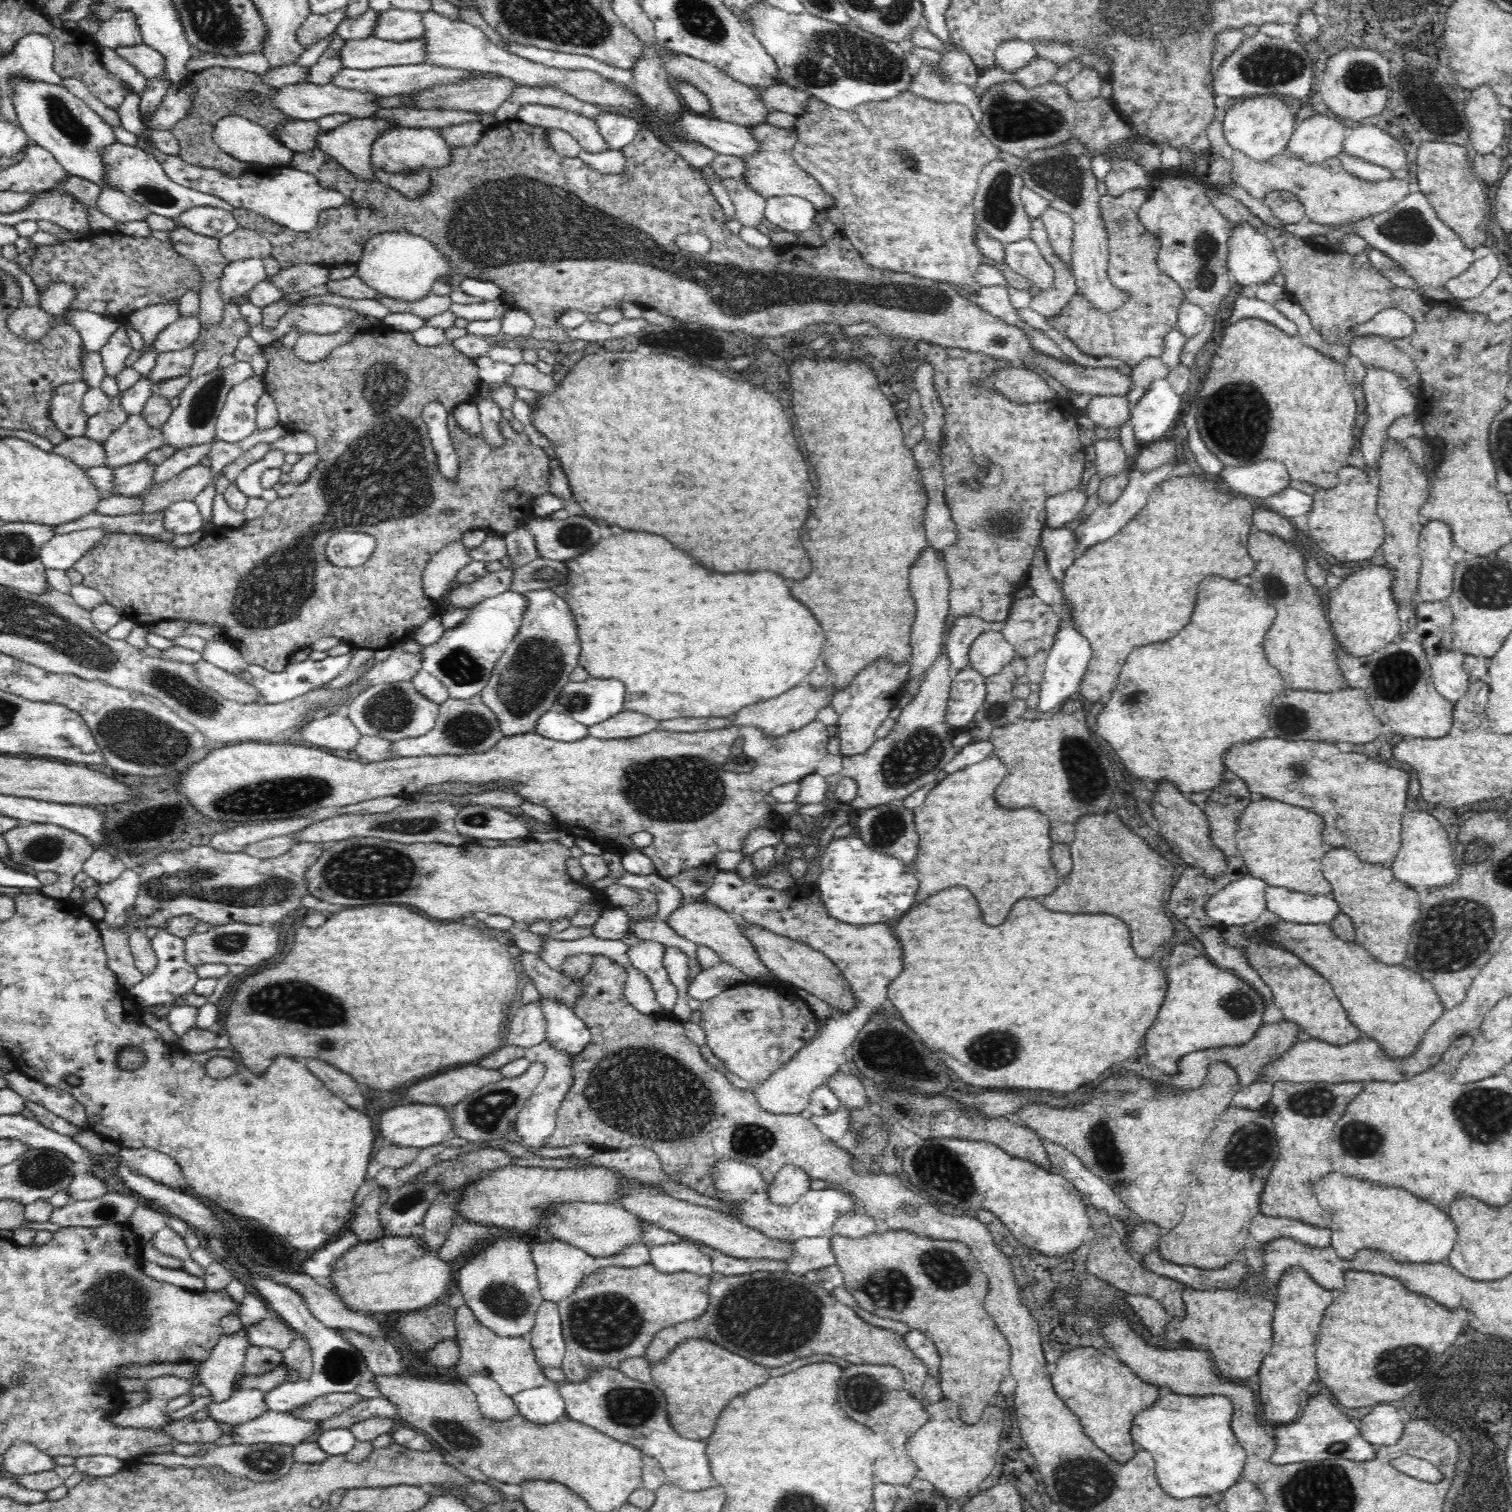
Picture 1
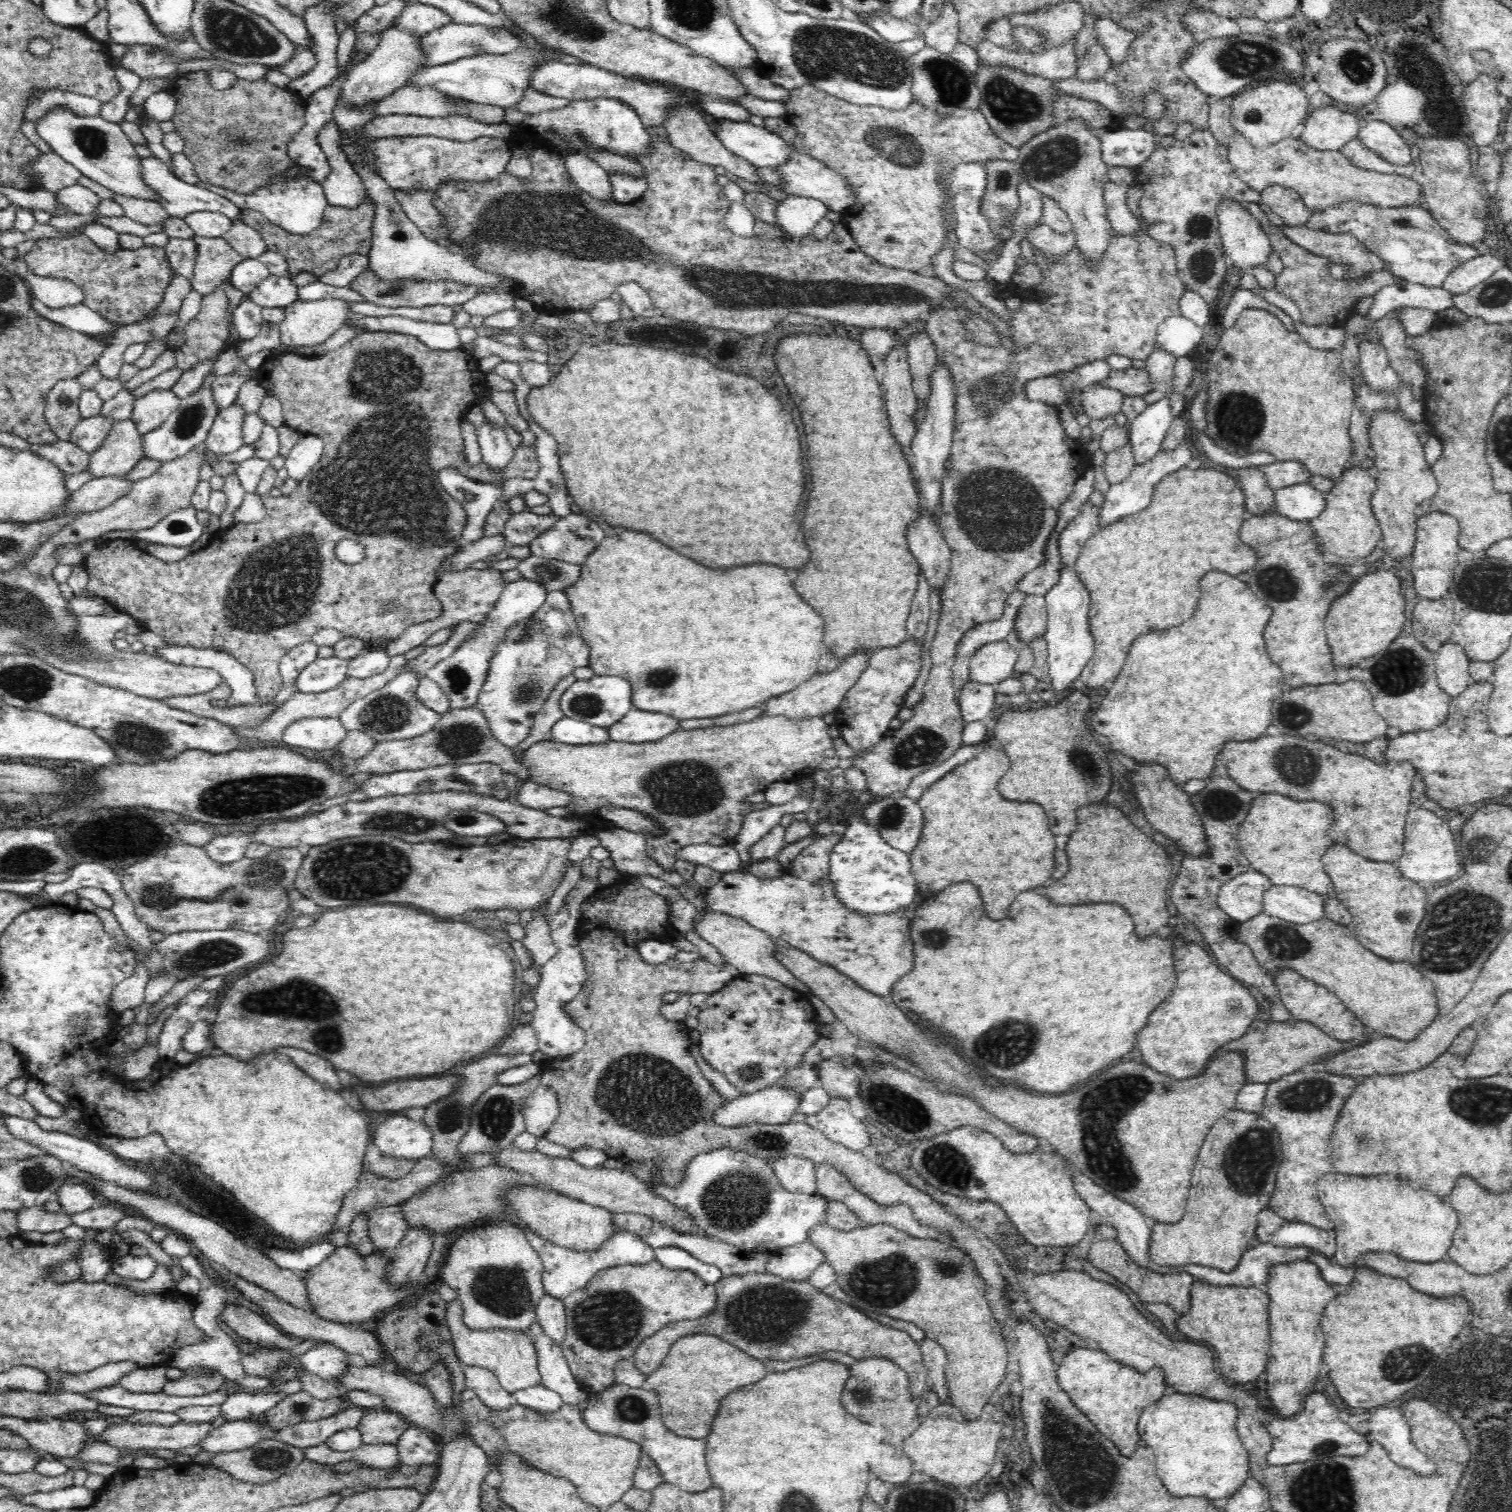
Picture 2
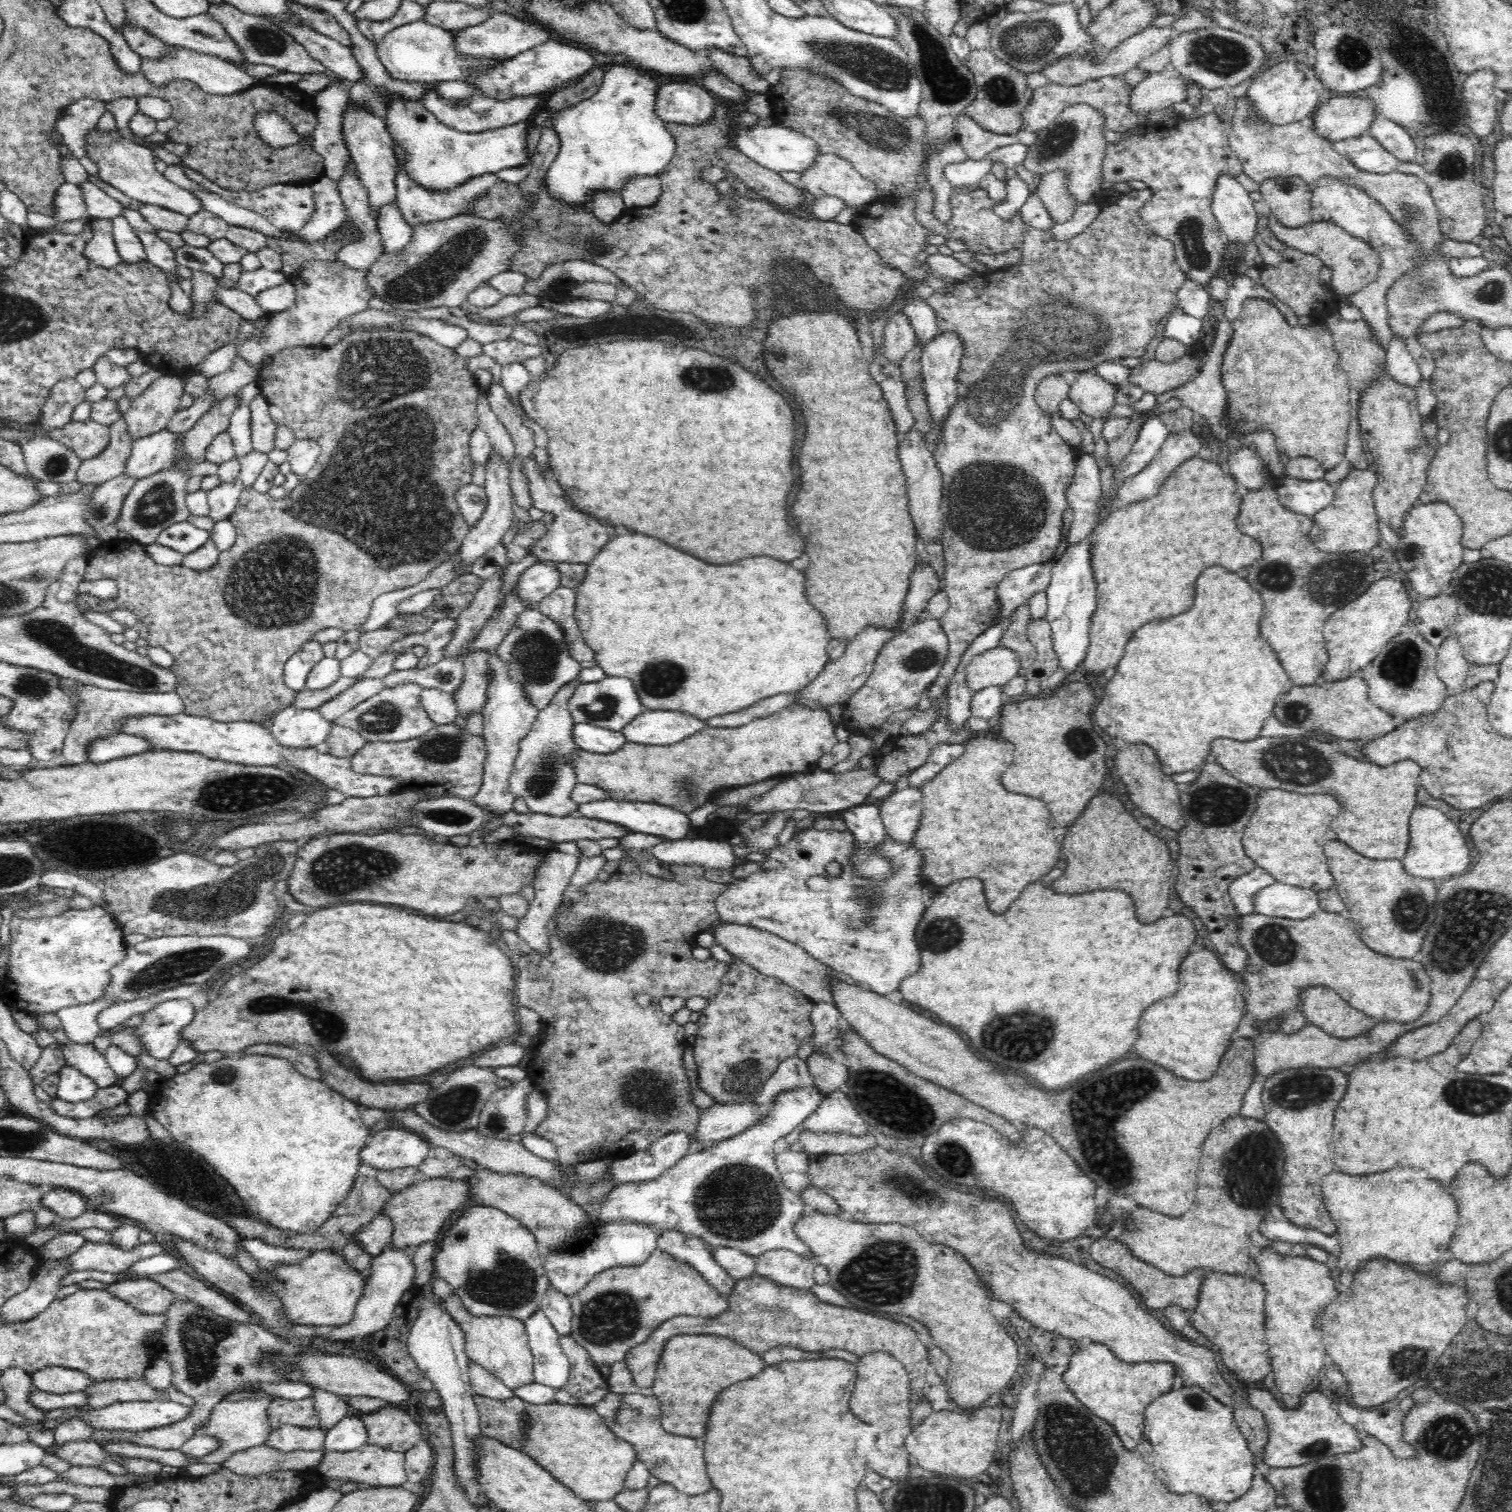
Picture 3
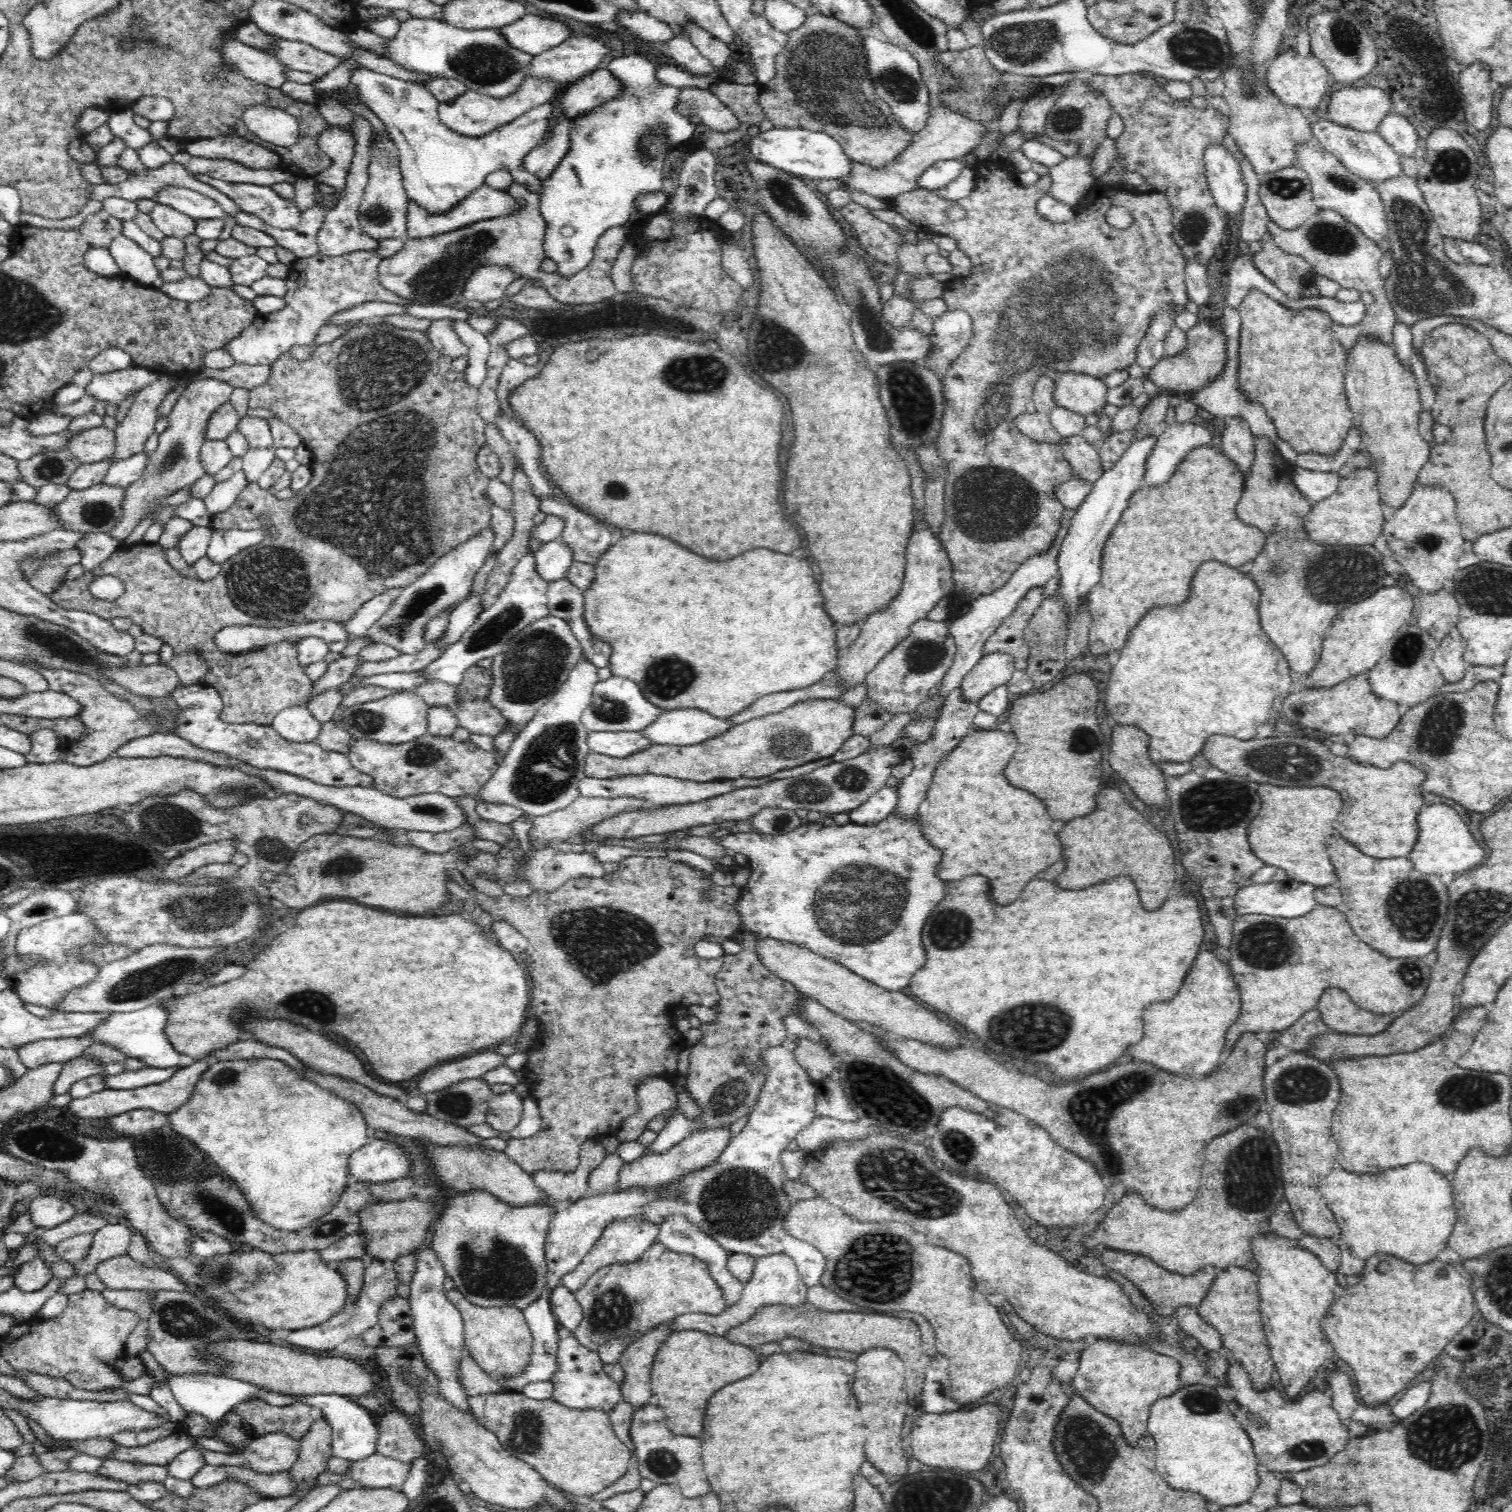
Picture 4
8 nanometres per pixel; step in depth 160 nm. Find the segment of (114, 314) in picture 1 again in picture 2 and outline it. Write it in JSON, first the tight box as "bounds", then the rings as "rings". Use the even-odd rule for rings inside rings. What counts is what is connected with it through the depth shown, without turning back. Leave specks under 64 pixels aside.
{"bounds":[23,234,172,330],"rings":[[[76,234],[63,239],[38,239],[23,259],[30,271],[36,275],[65,278],[76,283],[84,291],[83,303],[108,321],[116,323],[115,330],[122,325],[142,322],[143,318],[162,302],[166,289],[172,282],[172,267],[164,249],[144,244],[136,250],[120,248],[115,253],[106,253],[84,234]]]}

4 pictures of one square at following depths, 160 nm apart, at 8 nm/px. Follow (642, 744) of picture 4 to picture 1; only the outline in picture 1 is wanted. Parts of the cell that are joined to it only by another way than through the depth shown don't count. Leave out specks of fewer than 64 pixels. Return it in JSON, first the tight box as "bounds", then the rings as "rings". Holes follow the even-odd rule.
{"bounds":[532,710,589,742],"rings":[[[550,710],[542,714],[532,732],[555,741],[574,742],[589,736],[589,726],[576,722],[568,715]]]}

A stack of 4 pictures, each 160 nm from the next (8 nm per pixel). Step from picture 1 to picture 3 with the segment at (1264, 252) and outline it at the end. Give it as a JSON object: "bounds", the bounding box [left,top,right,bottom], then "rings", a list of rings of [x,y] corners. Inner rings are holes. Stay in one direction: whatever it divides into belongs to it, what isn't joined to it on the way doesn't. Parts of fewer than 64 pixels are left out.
{"bounds":[1211,174,1259,247],"rings":[[[1222,174],[1222,176],[1216,180],[1211,210],[1213,211],[1218,225],[1220,225],[1220,230],[1227,236],[1229,242],[1232,242],[1232,246],[1246,247],[1252,240],[1259,241],[1259,218],[1254,209],[1254,200],[1250,192],[1246,191],[1244,186],[1238,183],[1234,176]]]}

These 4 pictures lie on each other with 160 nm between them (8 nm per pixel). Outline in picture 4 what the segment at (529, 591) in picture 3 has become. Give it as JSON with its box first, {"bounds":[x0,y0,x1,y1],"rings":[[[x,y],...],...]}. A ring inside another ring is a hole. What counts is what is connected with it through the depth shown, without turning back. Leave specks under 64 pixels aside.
{"bounds":[534,538,574,583],"rings":[[[560,538],[543,544],[534,555],[537,573],[548,583],[566,577],[574,561],[572,549],[560,542]]]}

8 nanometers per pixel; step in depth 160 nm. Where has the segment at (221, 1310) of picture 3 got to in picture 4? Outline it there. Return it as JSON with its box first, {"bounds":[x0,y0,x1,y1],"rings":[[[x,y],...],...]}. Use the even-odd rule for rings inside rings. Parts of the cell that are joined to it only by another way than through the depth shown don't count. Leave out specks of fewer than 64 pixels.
{"bounds":[94,1255,186,1292],"rings":[[[130,1255],[116,1256],[100,1262],[94,1272],[108,1289],[174,1290],[186,1292],[186,1283],[162,1266],[149,1268]]]}

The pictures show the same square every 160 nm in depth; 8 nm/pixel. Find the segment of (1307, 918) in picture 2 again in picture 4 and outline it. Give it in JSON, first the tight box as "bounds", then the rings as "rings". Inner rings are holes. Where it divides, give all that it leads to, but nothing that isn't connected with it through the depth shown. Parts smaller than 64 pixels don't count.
{"bounds":[1234,881,1318,918],"rings":[[[1297,881],[1248,884],[1236,892],[1234,905],[1239,915],[1265,914],[1269,917],[1298,918],[1318,905],[1315,886]]]}

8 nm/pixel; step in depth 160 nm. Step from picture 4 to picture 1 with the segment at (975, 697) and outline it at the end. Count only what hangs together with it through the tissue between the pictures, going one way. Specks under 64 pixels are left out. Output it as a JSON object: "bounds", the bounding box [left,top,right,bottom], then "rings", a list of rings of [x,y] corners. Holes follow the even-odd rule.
{"bounds":[969,631,1014,678],"rings":[[[982,631],[969,648],[969,664],[984,678],[999,673],[1014,658],[1014,645],[1000,631]]]}

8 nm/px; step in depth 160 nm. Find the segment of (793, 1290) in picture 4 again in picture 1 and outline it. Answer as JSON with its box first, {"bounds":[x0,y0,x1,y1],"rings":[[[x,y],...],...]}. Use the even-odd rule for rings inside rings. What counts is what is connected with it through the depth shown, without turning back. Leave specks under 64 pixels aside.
{"bounds":[786,1233,835,1275],"rings":[[[833,1233],[824,1236],[800,1239],[794,1242],[792,1256],[786,1260],[788,1271],[796,1275],[805,1275],[808,1271],[818,1270],[835,1264],[832,1251]]]}

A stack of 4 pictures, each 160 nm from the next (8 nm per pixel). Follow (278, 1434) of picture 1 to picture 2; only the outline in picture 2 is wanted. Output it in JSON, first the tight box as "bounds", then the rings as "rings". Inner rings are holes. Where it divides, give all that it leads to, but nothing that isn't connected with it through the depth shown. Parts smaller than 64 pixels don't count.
{"bounds":[200,1419,278,1455],"rings":[[[248,1419],[226,1420],[219,1428],[213,1428],[200,1446],[201,1450],[207,1450],[212,1455],[218,1452],[244,1450],[262,1440],[275,1439],[278,1431],[267,1421],[259,1424]]]}

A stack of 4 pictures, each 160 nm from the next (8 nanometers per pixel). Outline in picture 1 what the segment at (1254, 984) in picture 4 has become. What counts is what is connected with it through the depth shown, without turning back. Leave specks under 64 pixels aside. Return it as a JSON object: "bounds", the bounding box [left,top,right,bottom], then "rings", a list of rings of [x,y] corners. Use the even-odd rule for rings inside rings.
{"bounds":[1262,918,1445,1058],"rings":[[[1278,918],[1265,920],[1266,932],[1262,932],[1262,937],[1298,955],[1300,960],[1326,978],[1352,1024],[1378,1042],[1388,1056],[1406,1058],[1414,1054],[1426,1030],[1442,1017],[1445,1008],[1431,982],[1400,964],[1378,962],[1360,944],[1338,938],[1330,923],[1296,924]]]}

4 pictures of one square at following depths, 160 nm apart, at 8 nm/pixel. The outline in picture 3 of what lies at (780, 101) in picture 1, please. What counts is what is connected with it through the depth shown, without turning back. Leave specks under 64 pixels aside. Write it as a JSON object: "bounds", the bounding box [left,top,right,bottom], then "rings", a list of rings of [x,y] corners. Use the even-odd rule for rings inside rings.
{"bounds":[709,48,772,95],"rings":[[[710,48],[709,58],[718,72],[722,72],[732,82],[743,86],[750,94],[768,95],[772,85],[756,73],[747,57],[732,55],[724,52],[724,50]]]}

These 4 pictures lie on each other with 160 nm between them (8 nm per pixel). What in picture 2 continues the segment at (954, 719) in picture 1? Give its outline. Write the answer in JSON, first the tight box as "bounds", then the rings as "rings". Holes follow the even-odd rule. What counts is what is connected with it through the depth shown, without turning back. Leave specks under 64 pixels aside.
{"bounds":[957,679,995,722],"rings":[[[972,679],[960,689],[957,703],[964,722],[976,722],[991,714],[995,705],[994,685],[982,684]]]}

